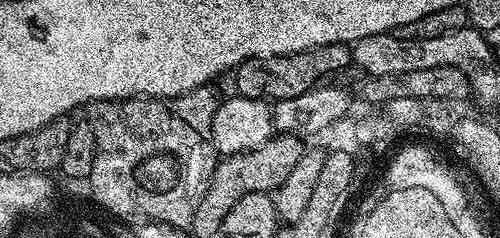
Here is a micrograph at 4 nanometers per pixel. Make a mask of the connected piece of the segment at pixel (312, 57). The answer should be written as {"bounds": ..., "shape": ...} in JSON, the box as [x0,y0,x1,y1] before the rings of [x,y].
{"bounds":[235,45,351,99],"shape":[[[320,45],[306,53],[295,53],[291,57],[256,57],[247,59],[235,70],[236,92],[242,97],[280,99],[306,93],[318,83],[324,82],[332,73],[350,68],[351,49],[349,45]]]}

